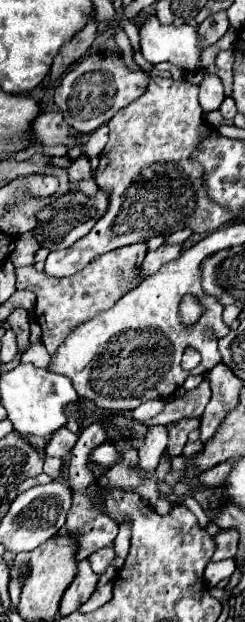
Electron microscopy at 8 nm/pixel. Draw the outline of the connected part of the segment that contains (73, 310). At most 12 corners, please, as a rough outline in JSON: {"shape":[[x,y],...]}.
{"shape":[[146,243],[98,255],[72,277],[16,267],[36,295],[50,355],[76,323],[144,279]]}

